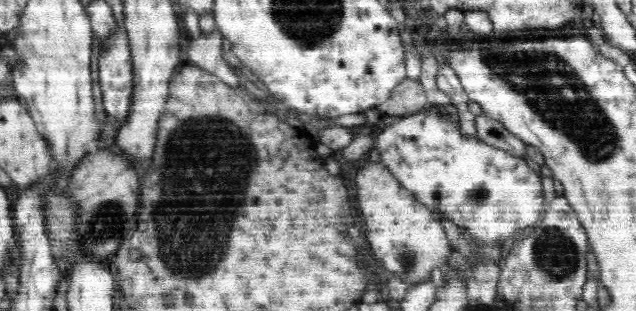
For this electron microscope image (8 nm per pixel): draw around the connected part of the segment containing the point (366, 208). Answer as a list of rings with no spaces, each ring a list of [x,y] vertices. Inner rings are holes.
[[[367,163],[357,173],[357,201],[367,223],[367,241],[371,251],[383,265],[407,285],[427,281],[433,272],[443,267],[453,249],[443,225],[433,215],[431,208],[421,205],[401,183],[395,179],[389,169],[381,163]]]

